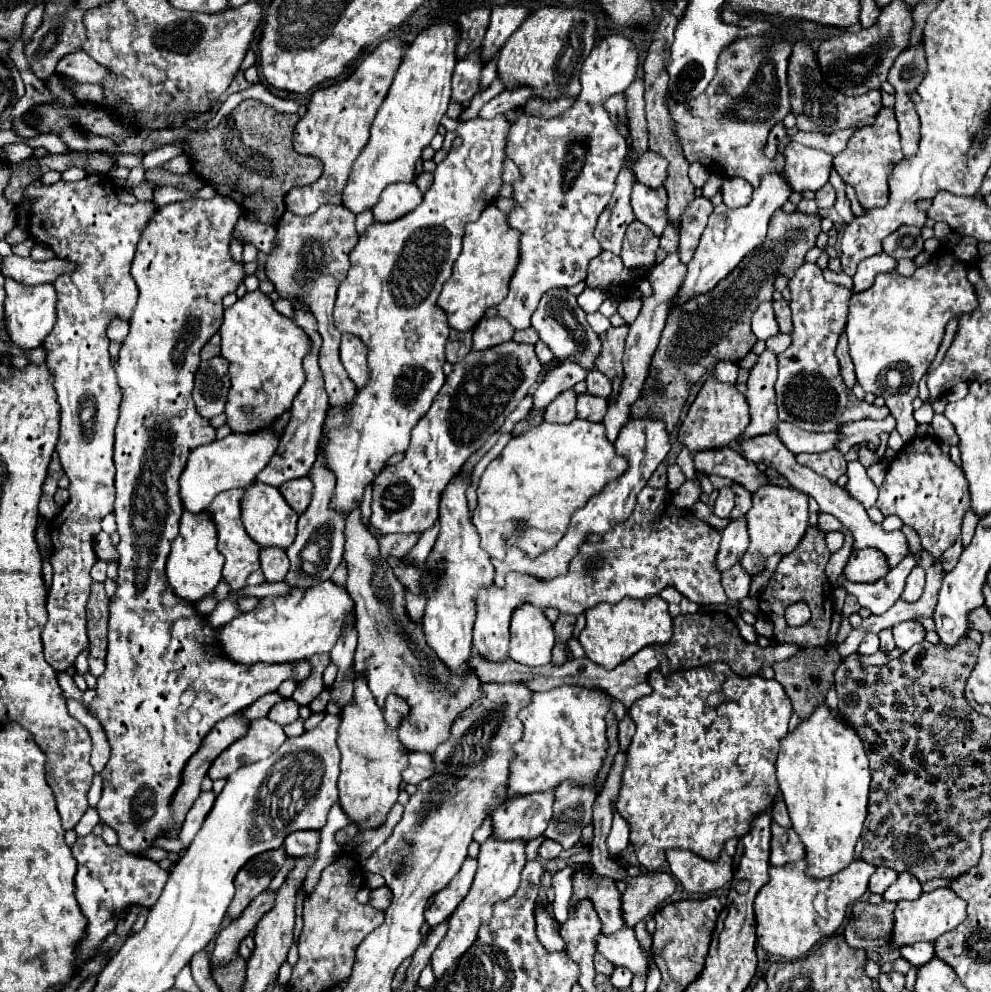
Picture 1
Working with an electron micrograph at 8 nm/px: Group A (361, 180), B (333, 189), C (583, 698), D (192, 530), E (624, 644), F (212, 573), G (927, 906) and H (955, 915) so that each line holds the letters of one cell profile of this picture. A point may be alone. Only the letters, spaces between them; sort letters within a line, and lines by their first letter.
A
B
C
D F
E
G H

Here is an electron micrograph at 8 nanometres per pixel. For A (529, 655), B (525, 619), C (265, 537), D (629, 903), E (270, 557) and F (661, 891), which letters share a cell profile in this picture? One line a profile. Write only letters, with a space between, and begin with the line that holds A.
A B
C
D F
E

